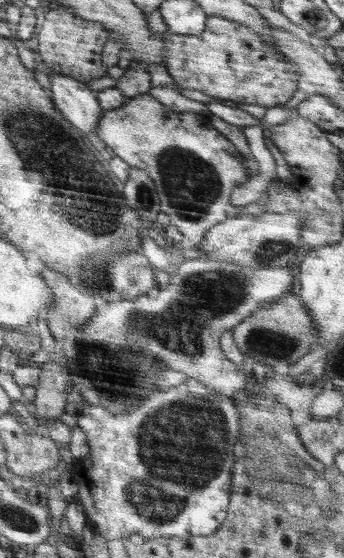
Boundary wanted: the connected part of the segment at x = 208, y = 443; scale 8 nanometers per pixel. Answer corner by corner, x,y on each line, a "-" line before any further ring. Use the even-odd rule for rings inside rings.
188,378
181,384
169,389
161,389
159,394
151,394
139,410
129,410
125,414
111,414
110,411
103,410
102,406
83,405
77,417
77,427
86,435
88,441
89,454
76,460
69,470
75,476
75,470
83,472
87,478
87,486
79,485
79,492
75,500
80,501
84,506
86,520
96,528
106,540
124,540
131,534
139,534
145,540
150,538
169,538
169,537
202,537
213,534
226,520
225,514
228,513
227,504
229,503
229,494
231,492
231,466
234,466
234,460
239,443
239,436
242,435
242,414
237,406
233,406
231,397
221,395
217,391
211,390
207,384

